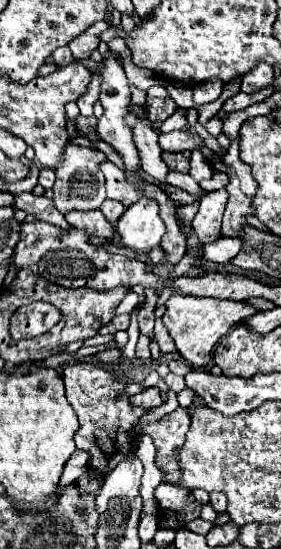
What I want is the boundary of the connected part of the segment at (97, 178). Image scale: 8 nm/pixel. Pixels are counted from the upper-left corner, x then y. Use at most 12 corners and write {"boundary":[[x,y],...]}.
{"boundary":[[67,145],[55,169],[53,203],[61,213],[99,209],[105,155]]}

